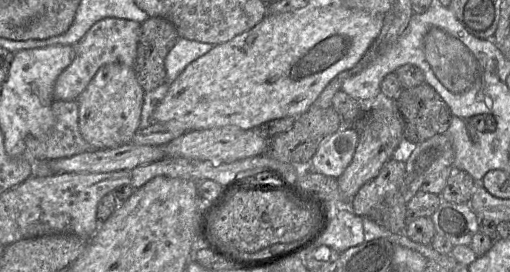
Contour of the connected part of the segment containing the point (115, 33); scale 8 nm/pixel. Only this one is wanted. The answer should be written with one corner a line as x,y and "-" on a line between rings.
108,17
96,22
75,46
75,56
70,65
57,78
54,101
77,100
97,71
106,64
119,63
135,66
141,24
128,19

